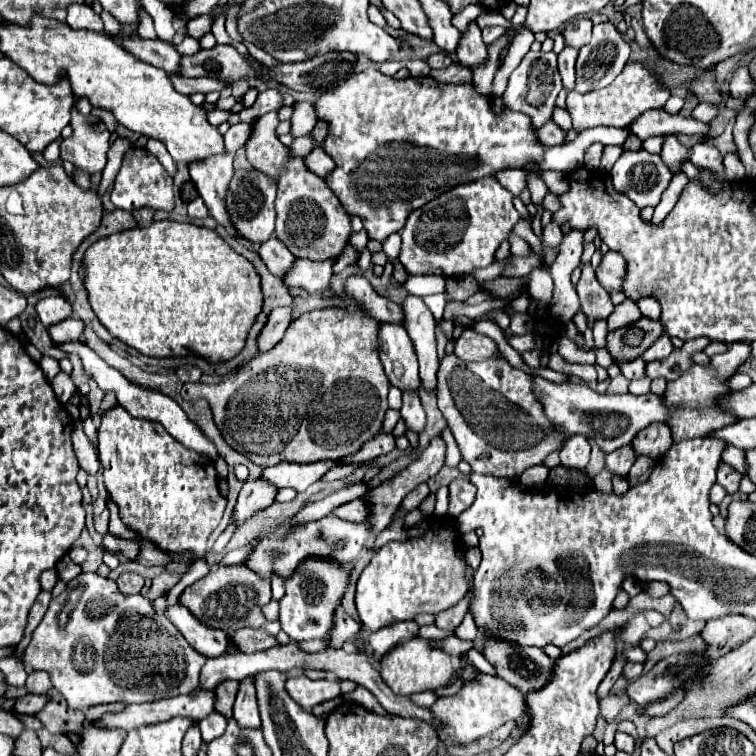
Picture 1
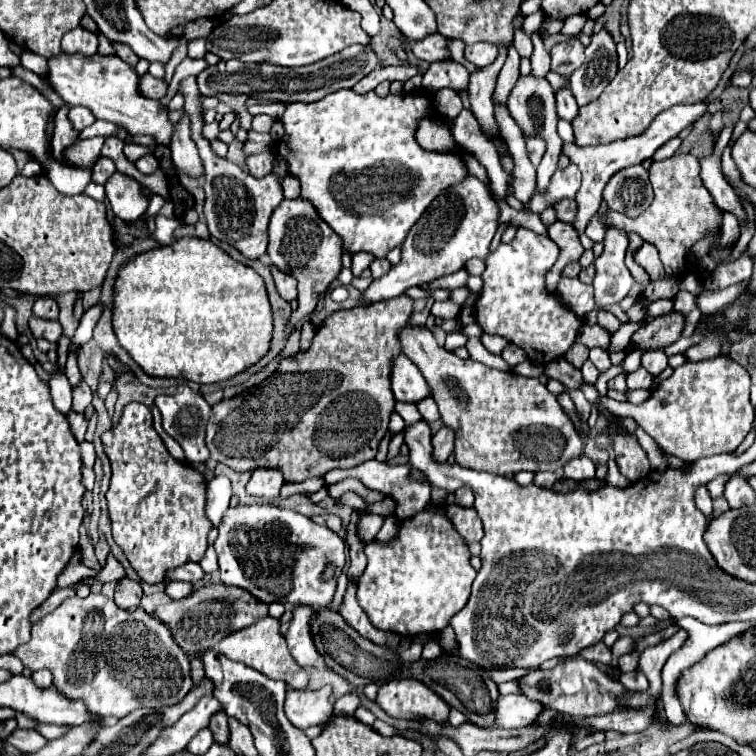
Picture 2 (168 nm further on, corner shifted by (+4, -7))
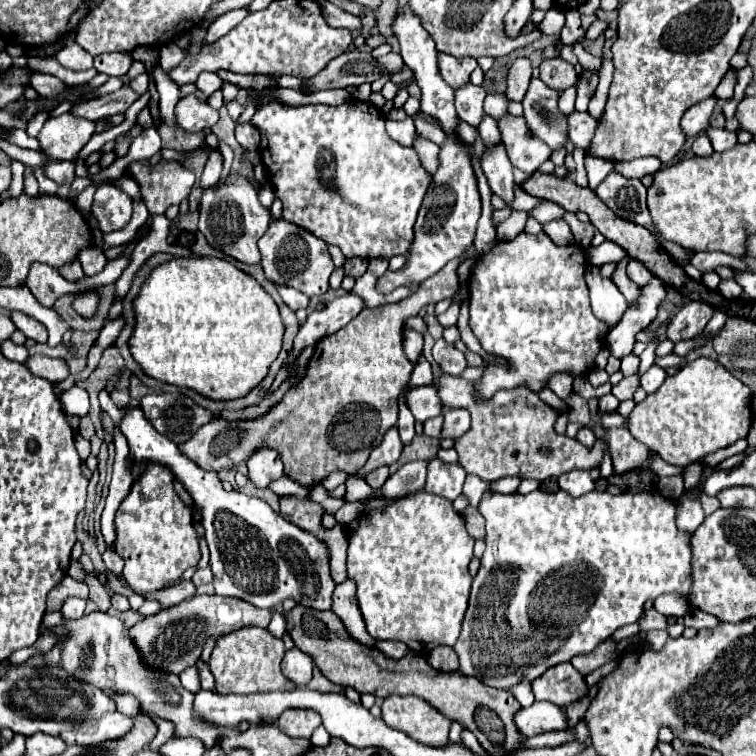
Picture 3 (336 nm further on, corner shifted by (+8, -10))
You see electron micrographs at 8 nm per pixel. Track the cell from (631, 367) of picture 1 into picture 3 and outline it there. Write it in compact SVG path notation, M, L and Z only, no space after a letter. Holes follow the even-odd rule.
M606 394L606 396L602 396L602 398L600 398L600 402L598 402L598 406L600 406L600 412L602 412L602 414L616 410L616 408L618 408L618 404L620 404L620 400L618 400L614 394Z

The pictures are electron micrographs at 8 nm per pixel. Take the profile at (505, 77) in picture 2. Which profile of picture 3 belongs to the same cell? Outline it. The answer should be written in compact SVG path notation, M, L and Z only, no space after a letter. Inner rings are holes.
M510 114L502 116L498 120L498 130L502 134L504 146L508 148L508 156L514 168L524 172L536 172L536 168L550 158L552 150L540 138L534 138L530 134L526 120L522 116L510 116Z

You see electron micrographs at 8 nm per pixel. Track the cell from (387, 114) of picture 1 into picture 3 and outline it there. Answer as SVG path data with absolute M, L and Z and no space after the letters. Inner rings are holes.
M266 94L262 106L252 116L252 124L262 134L258 152L274 192L284 204L282 216L286 220L310 230L326 244L338 246L346 258L360 256L372 260L408 254L414 238L412 226L432 182L432 174L424 170L414 148L406 148L388 136L382 110L376 110L370 102L362 100L346 100L340 106L308 104L288 108Z

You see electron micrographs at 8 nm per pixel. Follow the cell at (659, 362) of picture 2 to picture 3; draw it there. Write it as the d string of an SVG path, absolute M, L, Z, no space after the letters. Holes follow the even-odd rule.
M652 364L652 366L642 374L642 378L640 378L640 386L642 386L648 394L652 394L652 392L656 392L656 390L660 388L660 384L664 382L664 378L666 378L664 368Z

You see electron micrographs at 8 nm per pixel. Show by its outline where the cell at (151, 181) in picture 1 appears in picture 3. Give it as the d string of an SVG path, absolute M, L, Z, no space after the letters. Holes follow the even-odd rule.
M102 182L96 190L92 212L102 232L122 230L132 218L132 198L114 182Z

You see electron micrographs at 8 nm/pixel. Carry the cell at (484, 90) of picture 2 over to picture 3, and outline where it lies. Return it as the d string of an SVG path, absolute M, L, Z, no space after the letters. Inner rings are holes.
M502 142L494 146L484 146L482 154L482 170L488 178L492 192L512 204L514 198L514 166L510 166L510 158L506 158L506 148Z

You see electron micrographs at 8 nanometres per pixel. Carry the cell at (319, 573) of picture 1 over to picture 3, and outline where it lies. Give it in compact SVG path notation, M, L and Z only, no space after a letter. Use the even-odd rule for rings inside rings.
M296 646L284 654L282 672L284 672L284 676L290 678L296 686L308 684L310 678L312 678L312 670L314 670L312 658L310 658L308 654L300 652Z

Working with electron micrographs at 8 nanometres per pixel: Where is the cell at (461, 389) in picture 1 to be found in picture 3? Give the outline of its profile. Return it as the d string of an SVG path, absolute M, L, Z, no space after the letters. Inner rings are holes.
M446 372L440 374L434 386L442 402L442 412L462 408L472 416L470 430L454 444L454 450L458 452L458 464L468 474L476 474L486 482L494 482L504 476L546 480L574 468L590 470L600 466L604 446L596 442L594 448L586 448L576 438L558 434L554 430L558 410L542 402L532 390L522 390L522 386L516 386L514 390L498 390L494 398L480 398L474 382Z

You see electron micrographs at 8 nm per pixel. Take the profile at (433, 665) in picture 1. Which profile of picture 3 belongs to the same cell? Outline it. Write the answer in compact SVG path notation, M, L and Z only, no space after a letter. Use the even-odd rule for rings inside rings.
M390 696L382 702L382 720L426 746L446 746L450 720L414 696Z

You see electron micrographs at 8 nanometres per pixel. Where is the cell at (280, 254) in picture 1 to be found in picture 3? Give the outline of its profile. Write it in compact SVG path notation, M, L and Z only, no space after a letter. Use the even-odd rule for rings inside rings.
M278 286L278 294L282 296L282 300L288 304L290 310L298 310L298 308L306 308L308 306L308 296L304 296L298 290L290 290L286 286Z

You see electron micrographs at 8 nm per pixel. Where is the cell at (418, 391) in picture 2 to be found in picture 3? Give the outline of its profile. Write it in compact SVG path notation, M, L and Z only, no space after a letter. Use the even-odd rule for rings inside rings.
M414 386L414 388L406 388L404 390L404 396L406 396L406 404L408 404L410 412L420 422L442 414L440 398L438 398L434 386Z

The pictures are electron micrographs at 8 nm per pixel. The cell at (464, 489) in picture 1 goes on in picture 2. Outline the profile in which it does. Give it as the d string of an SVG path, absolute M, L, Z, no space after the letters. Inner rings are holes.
M462 487L462 489L458 489L454 495L456 495L456 503L458 503L458 505L462 505L462 507L472 507L472 503L474 503L474 493L470 491L470 487Z

